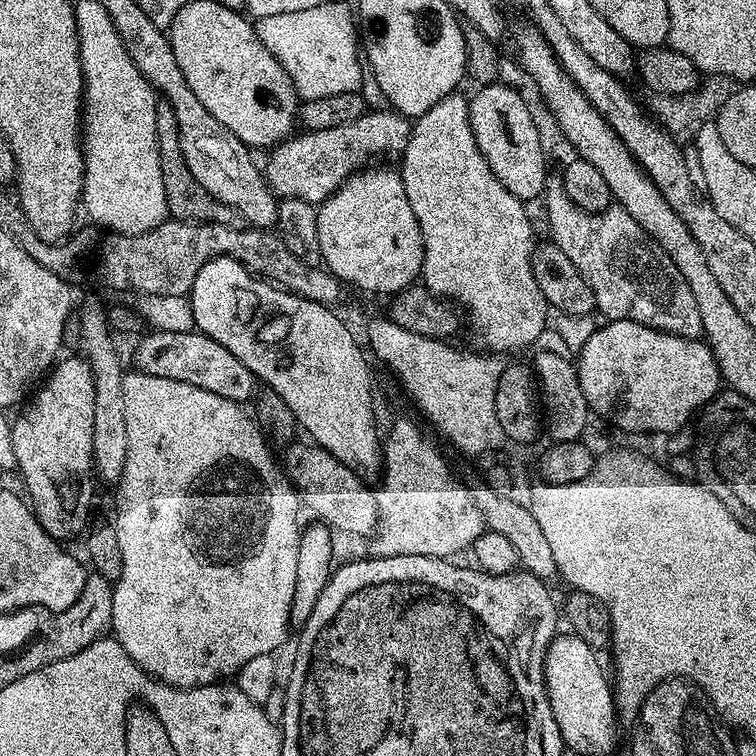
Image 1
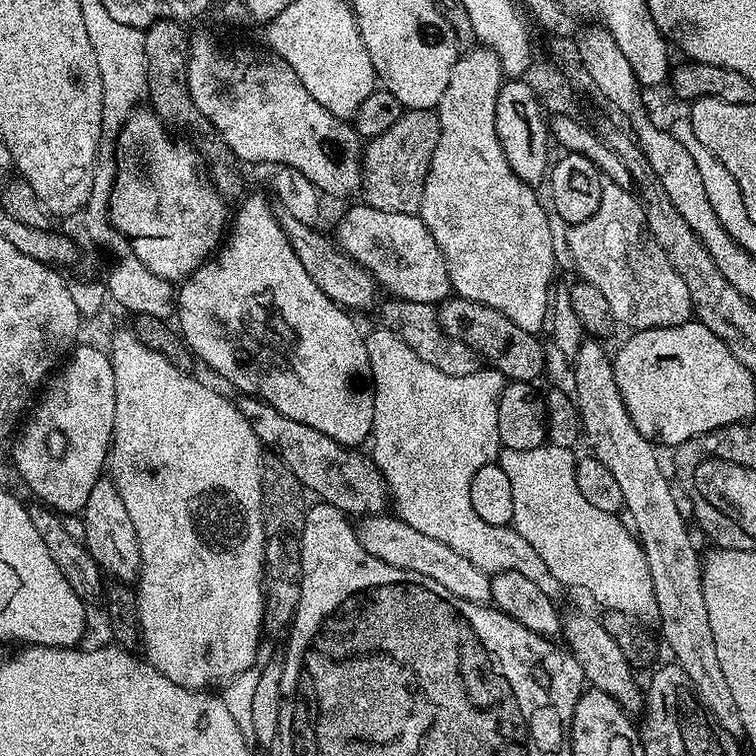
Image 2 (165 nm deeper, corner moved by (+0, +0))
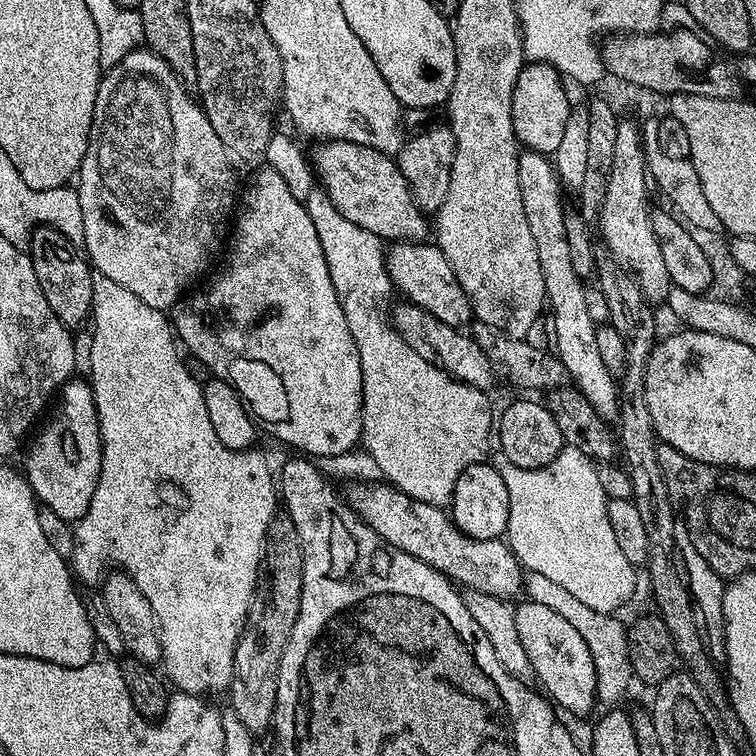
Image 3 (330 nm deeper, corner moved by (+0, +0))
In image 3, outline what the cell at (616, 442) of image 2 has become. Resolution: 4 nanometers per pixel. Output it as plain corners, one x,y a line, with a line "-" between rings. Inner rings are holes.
521,151
518,158
518,182
522,190
522,206
526,209
526,222
530,225
530,234
534,237
534,242
538,246
538,262
542,265
542,278
544,279
544,294
547,307
552,308
550,315
550,332
554,337
554,352
559,356
562,366
566,366
571,383
598,410
598,414
603,420
612,422
617,419
620,393
618,391
617,377
606,370
602,363
600,351
598,351
598,338
596,330
598,324
591,320
590,312
592,308
588,303
588,292
584,289
585,281
574,270
574,258
572,257
572,241
570,235
570,224
564,217
564,192
565,185
560,179
556,165
545,153

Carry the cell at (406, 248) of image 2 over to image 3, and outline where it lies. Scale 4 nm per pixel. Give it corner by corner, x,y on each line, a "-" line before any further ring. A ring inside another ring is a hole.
396,242
387,249
388,277
392,279
392,287
400,292
405,301
416,304
422,310
434,314
446,322
446,326
463,329
473,323
472,303
462,290
462,282
454,278
454,270
450,270
450,262
446,262
446,254
432,242

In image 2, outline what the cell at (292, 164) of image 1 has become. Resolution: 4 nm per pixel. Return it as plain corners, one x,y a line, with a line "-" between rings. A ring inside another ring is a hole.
414,108
406,110
386,130
386,134
371,137
363,145
362,163
364,165
364,179
362,181
362,200
369,208
386,210
394,214
417,215
422,206
422,190
426,186
426,174
430,170
430,162
434,154
434,146
438,146
440,137
440,118
431,108

